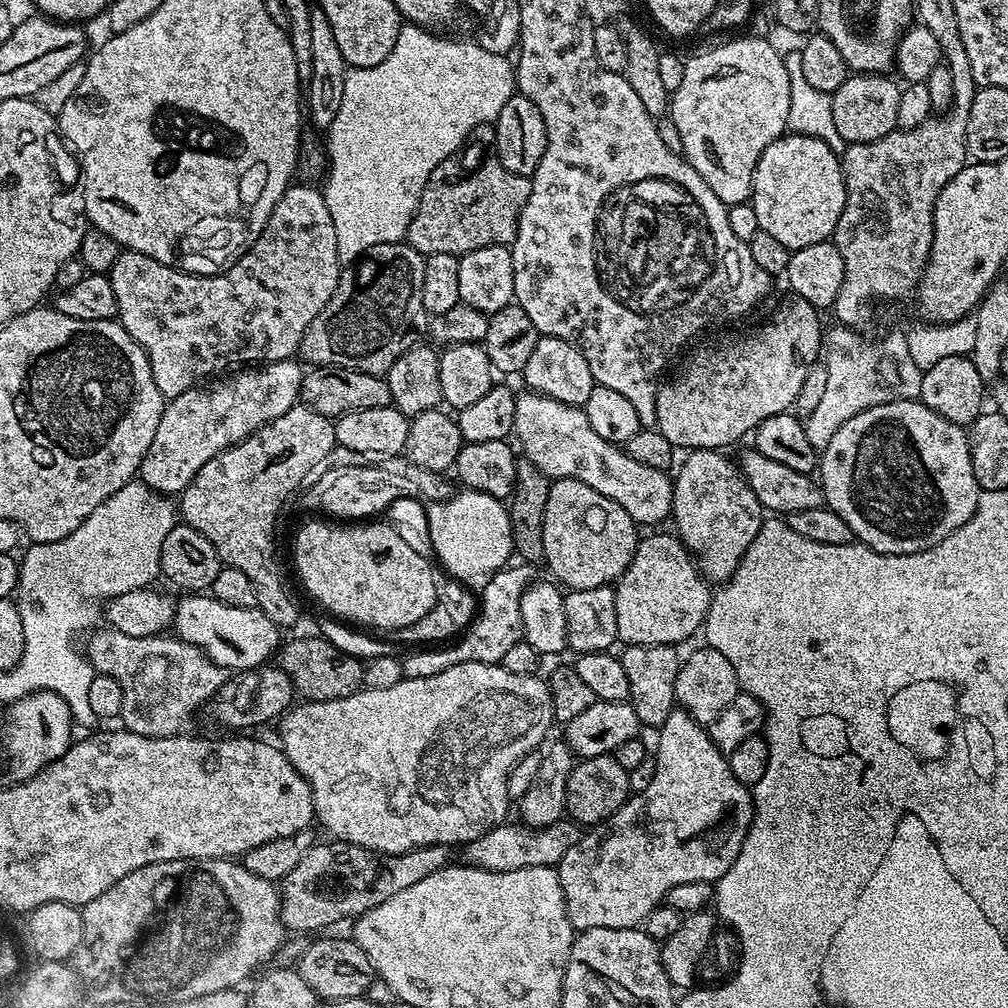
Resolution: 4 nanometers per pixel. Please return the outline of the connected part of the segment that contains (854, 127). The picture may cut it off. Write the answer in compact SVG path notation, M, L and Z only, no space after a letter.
M866 72L849 74L846 82L831 93L834 110L834 126L838 134L842 134L845 145L874 142L878 138L886 138L886 134L897 131L898 98L901 85L892 81L888 74Z

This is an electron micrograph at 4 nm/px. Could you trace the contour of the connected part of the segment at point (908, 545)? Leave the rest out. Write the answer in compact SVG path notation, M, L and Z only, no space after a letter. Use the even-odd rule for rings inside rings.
M919 398L862 410L862 414L854 414L850 422L838 426L838 434L819 453L818 483L824 490L824 504L850 526L859 543L875 552L895 556L938 546L942 538L970 522L982 491L978 478L974 478L967 431L954 422L946 422L942 414L934 414Z

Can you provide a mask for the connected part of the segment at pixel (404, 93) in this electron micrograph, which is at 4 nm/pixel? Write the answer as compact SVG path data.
M405 23L398 34L398 42L394 42L394 50L386 54L378 66L369 68L349 67L346 71L346 86L342 90L342 106L335 116L334 122L326 130L326 175L323 177L322 191L326 198L326 206L330 210L330 218L334 222L334 238L338 238L338 258L341 265L351 266L364 253L379 244L398 244L407 237L408 227L416 213L418 202L422 198L422 190L434 174L434 170L446 158L456 156L463 149L473 130L483 124L491 125L502 114L502 106L510 102L510 98L517 91L516 70L513 61L505 54L494 54L486 50L478 42L467 44L464 40L451 40L451 35L437 34L435 31L419 28L417 24Z

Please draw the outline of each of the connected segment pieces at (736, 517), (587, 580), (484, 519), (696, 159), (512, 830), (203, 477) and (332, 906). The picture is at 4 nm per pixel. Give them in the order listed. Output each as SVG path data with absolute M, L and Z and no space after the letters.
M698 448L687 453L688 456L679 464L672 480L672 515L676 520L675 531L680 541L688 547L688 552L700 569L701 576L713 585L719 586L730 579L734 570L742 562L750 542L754 542L754 534L758 534L761 524L756 520L756 507L759 506L754 490L749 486L738 467L737 461L732 460L723 451L714 448Z
M567 476L564 480L553 479L549 486L549 497L546 501L545 518L542 521L542 546L544 547L543 563L548 564L551 579L559 582L565 589L577 592L590 590L594 586L611 585L630 566L634 550L638 543L638 525L635 520L618 506L606 494L590 490L586 482L578 482Z
M460 490L447 501L431 503L427 509L432 556L440 559L451 579L479 590L513 559L511 522L503 499L485 492Z
M744 36L741 40L728 40L725 44L720 44L717 48L712 48L709 52L700 52L697 56L688 56L684 61L684 73L682 74L682 83L678 85L678 90L671 93L670 96L670 115L674 126L678 126L678 134L682 134L682 155L688 161L698 174L702 174L702 180L714 194L726 206L745 203L752 195L752 183L754 182L754 170L758 166L758 158L781 136L788 132L788 119L790 118L790 74L786 74L784 57L768 40L763 40L760 36Z
M571 818L554 822L545 828L531 829L523 823L505 822L494 830L482 834L482 838L474 838L474 842L463 845L463 863L469 868L481 868L487 872L509 872L522 870L530 866L546 866L556 868L562 858L566 858L566 850L574 846L582 835L581 825Z
M297 402L293 408L286 410L286 414L282 414L282 418L274 418L269 424L263 424L257 432L250 434L245 440L235 444L233 448L228 448L224 452L219 452L214 458L210 458L210 462L206 462L206 466L202 466L202 470L198 470L198 474L194 474L192 481L185 486L183 492L179 493L178 496L178 512L182 517L183 523L189 524L194 530L198 530L198 534L202 534L202 538L206 538L210 542L210 546L214 546L214 550L220 555L221 561L223 561L227 567L233 568L234 570L242 570L242 574L246 574L246 578L250 578L250 582L254 586L257 605L266 614L266 618L270 618L284 630L288 630L288 627L299 618L300 612L296 609L295 598L288 593L288 588L284 585L283 578L280 577L279 566L276 565L276 544L272 541L276 536L276 515L279 514L280 507L282 507L284 503L289 503L293 493L325 463L323 460L331 454L332 448L335 449L336 447L335 423L333 423L329 417L315 412L314 409L308 407L307 404Z
M317 842L308 851L306 858L302 858L302 862L298 862L298 866L294 866L294 870L290 870L290 874L286 874L286 878L279 881L280 920L289 933L304 934L300 932L316 931L319 933L321 930L331 929L328 928L331 924L336 924L347 916L349 918L361 916L363 912L368 912L374 906L386 902L386 898L394 898L394 894L407 890L409 886L415 886L418 882L422 882L422 878L430 878L430 874L449 867L450 864L448 860L450 848L447 844L431 844L397 856L386 856L382 852L371 852L362 846L343 842L328 843L332 844Z

